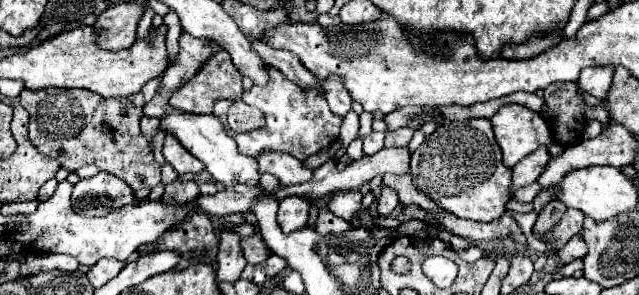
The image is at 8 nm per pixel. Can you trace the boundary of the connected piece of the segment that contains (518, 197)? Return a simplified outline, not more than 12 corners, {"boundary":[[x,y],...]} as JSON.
{"boundary":[[534,182],[514,192],[516,202],[528,204],[542,188]]}

